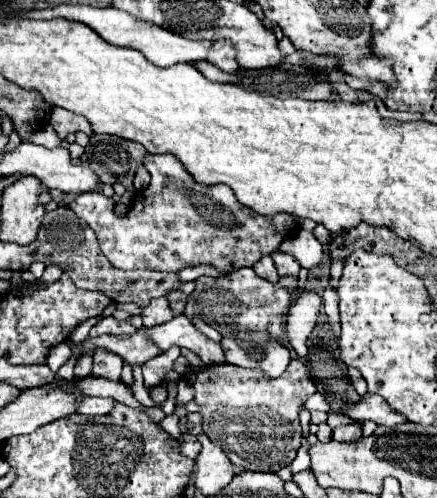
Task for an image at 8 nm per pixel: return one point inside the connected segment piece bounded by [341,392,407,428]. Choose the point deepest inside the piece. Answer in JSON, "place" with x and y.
{"place":[371,407]}

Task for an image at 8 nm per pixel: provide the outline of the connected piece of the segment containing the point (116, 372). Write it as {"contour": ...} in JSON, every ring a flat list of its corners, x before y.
{"contour":[[97,348,93,352,93,374,101,376,101,378,109,378,109,380,121,380,121,366,123,360,119,356,115,356,113,352,107,352,103,348]]}

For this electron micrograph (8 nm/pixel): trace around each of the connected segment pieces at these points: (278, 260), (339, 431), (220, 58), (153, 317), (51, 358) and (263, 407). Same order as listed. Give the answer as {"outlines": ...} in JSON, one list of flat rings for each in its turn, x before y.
{"outlines":[[[275,250,275,252,271,254,271,258,273,258,273,262,275,262,277,270,279,270,279,276,287,276,287,274,297,276,297,274,299,274,299,270,301,270,299,262,297,262,291,254,285,254,285,252]],[[347,424,347,426,339,426,333,430,333,438,337,442,351,442,351,440,359,440,363,436,363,430,357,424]],[[217,40,211,46,207,62,219,66,223,72,235,72,239,68,239,64,237,64,237,58,235,58,233,42,231,40]],[[165,296,151,300,151,302,143,308,143,312,141,312,141,318,143,318,145,328,165,324,165,322,169,322,173,316,175,316,175,314,173,314,173,310,169,308,169,300,167,300]],[[62,342,51,349,47,358,47,365,52,372,56,373,60,367,65,364,72,355,72,350,67,342]],[[291,360,279,378,267,378,263,372,231,364,205,366,187,378,191,378,195,402,201,408,203,432,213,444,223,448,235,466,261,472,261,462,287,466,295,460,303,439,299,408,316,392,303,362]]]}

